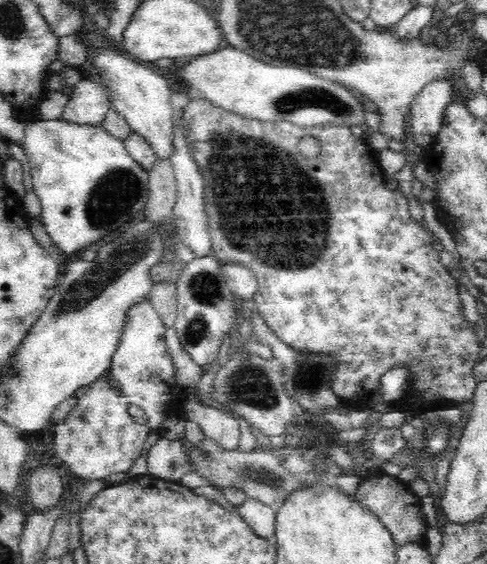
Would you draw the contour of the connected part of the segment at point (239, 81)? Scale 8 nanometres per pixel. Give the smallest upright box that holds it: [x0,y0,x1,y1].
[181,45,368,127]

